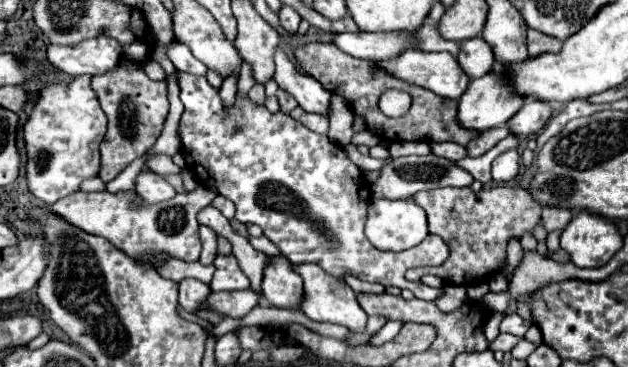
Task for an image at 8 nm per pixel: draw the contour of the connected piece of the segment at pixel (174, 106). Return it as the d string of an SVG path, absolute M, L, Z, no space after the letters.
M178 71L166 77L168 83L168 101L170 101L170 111L168 117L164 121L162 133L156 139L154 147L150 149L150 153L154 155L176 155L182 151L182 143L180 143L180 135L178 135L178 125L180 125L180 115L182 115L182 101L180 101L180 85L178 85Z

